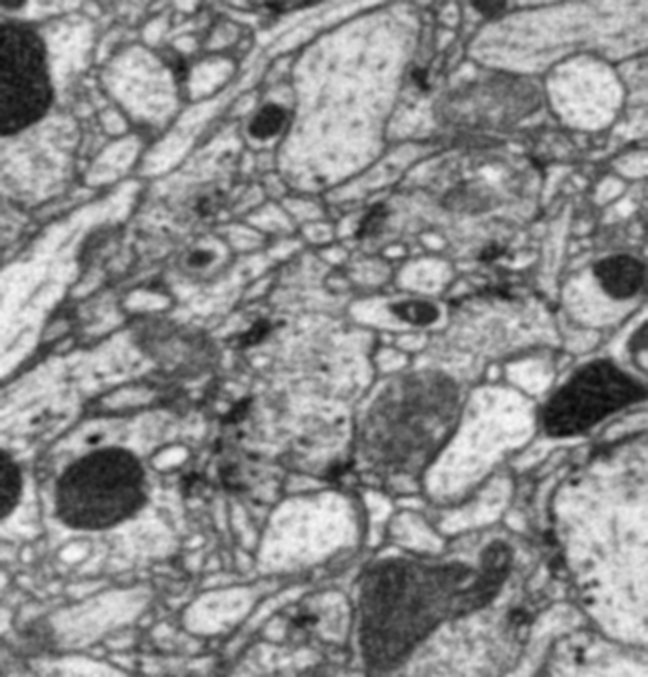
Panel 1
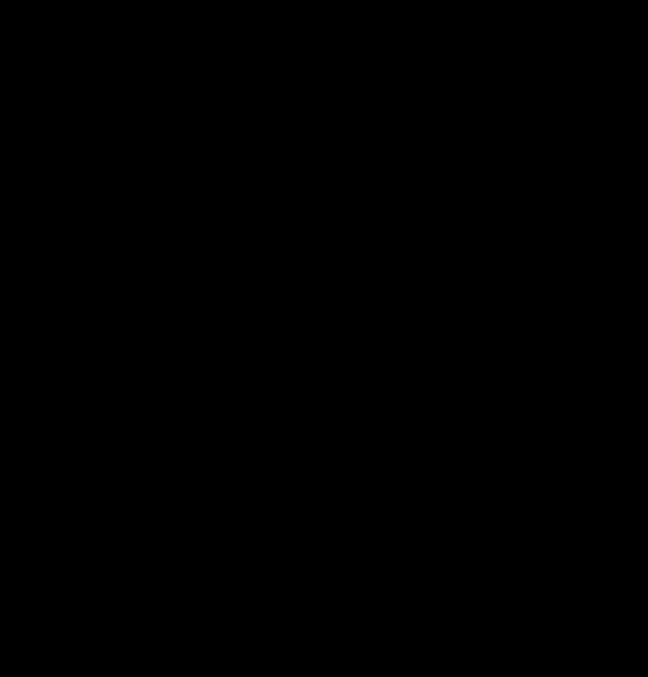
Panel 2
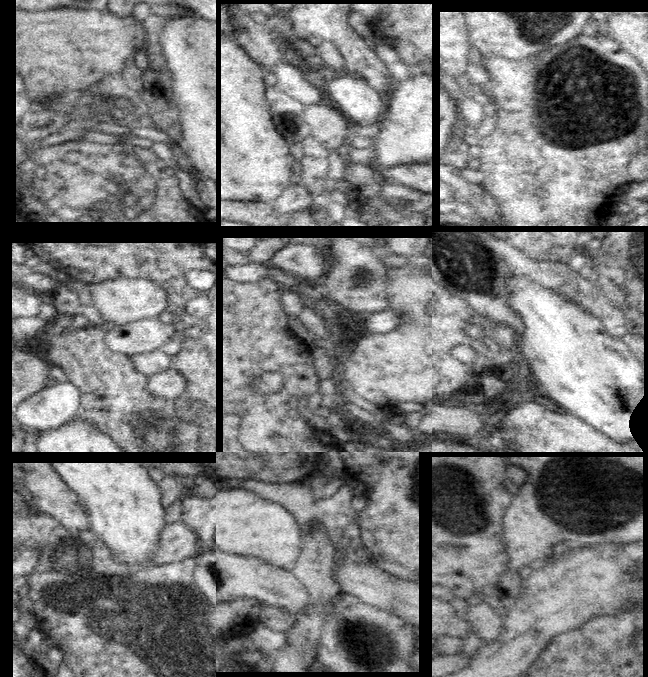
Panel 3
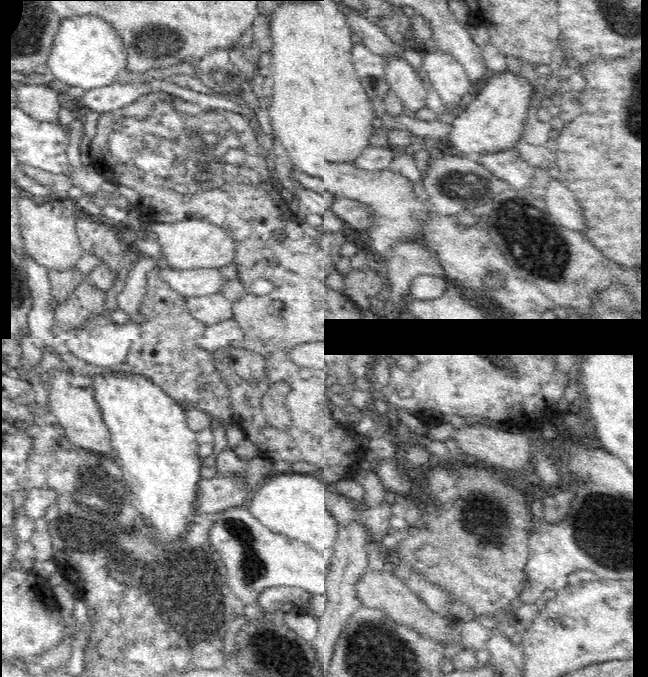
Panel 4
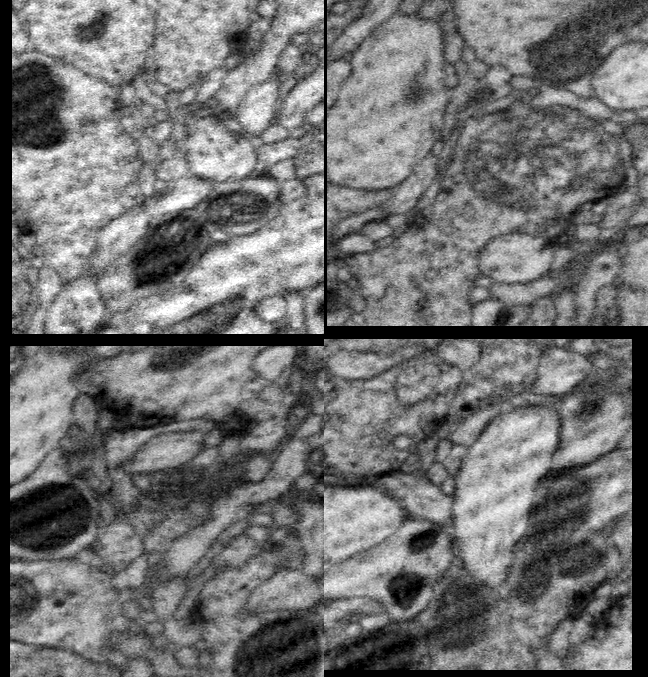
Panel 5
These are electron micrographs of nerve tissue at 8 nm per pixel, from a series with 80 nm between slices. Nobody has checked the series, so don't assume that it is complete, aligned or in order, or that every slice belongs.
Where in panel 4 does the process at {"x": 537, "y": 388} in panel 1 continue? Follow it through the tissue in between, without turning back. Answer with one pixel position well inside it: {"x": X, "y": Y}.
{"x": 105, "y": 344}

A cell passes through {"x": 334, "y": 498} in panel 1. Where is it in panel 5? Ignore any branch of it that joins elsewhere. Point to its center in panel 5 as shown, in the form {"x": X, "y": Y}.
{"x": 337, "y": 522}

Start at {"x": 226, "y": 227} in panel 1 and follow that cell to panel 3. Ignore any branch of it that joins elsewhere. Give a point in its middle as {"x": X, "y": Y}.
{"x": 299, "y": 259}

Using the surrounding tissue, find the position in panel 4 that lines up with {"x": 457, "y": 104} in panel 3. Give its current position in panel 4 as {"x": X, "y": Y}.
{"x": 540, "y": 85}

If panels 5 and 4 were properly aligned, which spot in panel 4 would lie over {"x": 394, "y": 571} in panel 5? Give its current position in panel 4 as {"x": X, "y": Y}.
{"x": 262, "y": 557}

